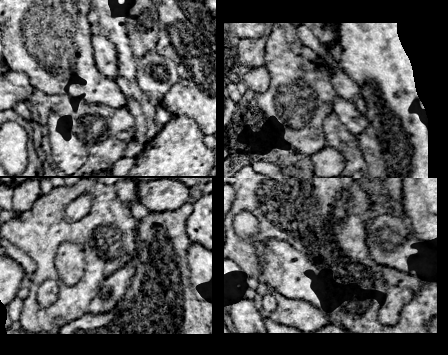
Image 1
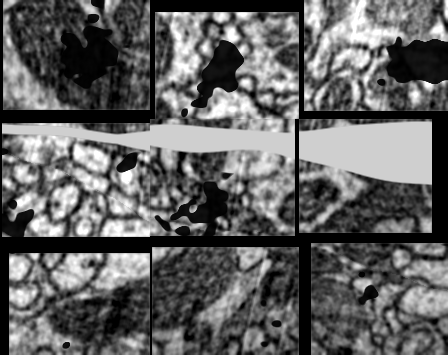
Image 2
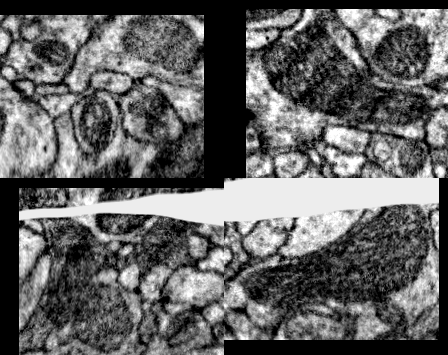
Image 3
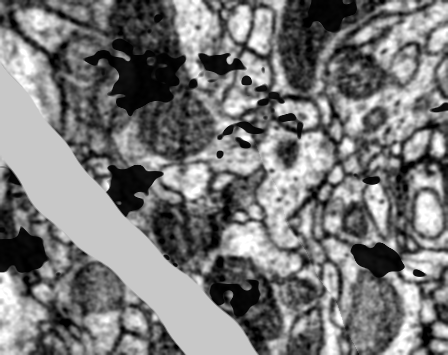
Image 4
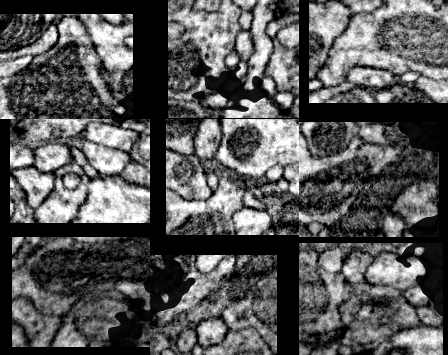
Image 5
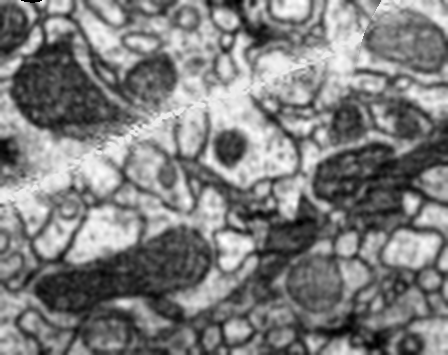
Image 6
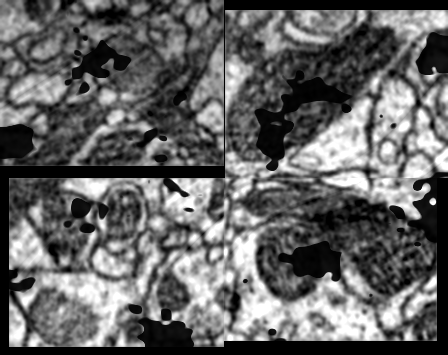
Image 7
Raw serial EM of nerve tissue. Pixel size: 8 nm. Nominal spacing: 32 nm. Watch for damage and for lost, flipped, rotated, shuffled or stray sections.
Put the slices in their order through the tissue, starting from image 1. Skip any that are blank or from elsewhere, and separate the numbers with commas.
1, 4, 6, 5, 3, 2, 7

